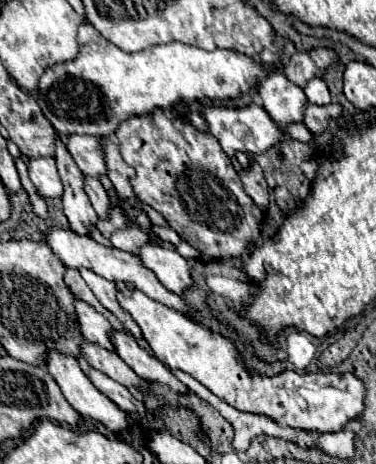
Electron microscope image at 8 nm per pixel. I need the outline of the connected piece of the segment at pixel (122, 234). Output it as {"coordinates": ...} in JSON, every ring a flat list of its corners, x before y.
{"coordinates":[[127,227,127,229,115,231,109,241,111,241,111,245,113,245,115,249,129,251,129,253,137,251,137,249,139,249,139,243,147,243,147,241,153,241,153,243,157,243,157,245,169,245,169,243,163,243,163,241,159,241,159,239,153,239,151,235,145,235,143,231,135,229,135,227]]}

